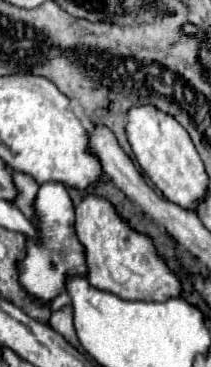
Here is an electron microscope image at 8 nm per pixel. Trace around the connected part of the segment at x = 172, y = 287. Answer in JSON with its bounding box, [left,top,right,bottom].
[77,194,181,300]

